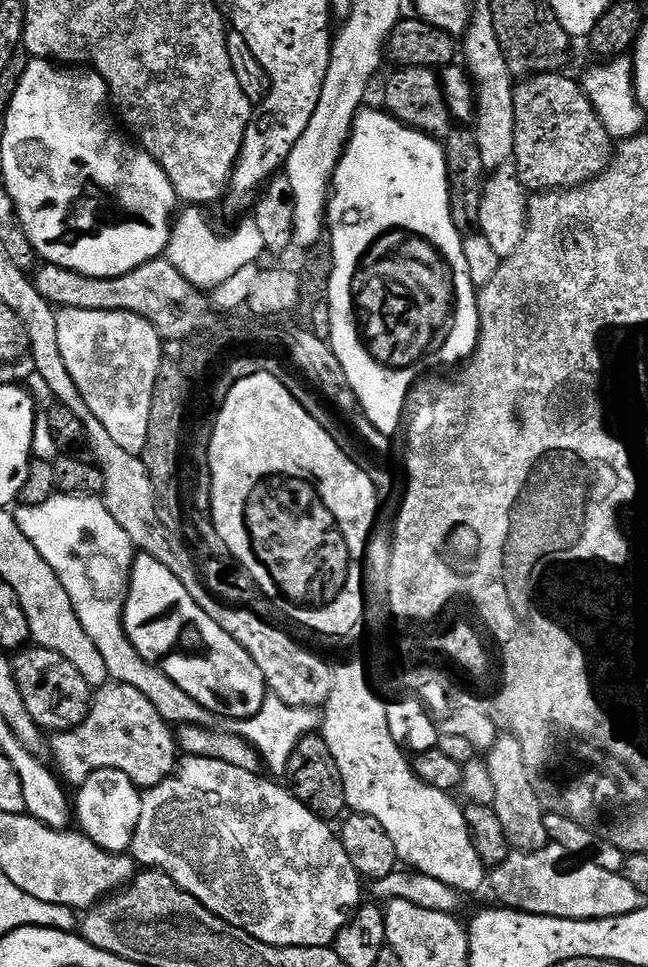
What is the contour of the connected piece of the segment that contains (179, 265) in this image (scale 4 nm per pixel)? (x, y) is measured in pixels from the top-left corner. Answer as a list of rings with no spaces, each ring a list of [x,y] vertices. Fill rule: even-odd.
[[[188,206],[183,209],[179,215],[175,217],[172,225],[172,233],[168,235],[168,244],[166,247],[166,259],[173,264],[178,270],[178,274],[182,274],[182,278],[186,278],[192,283],[193,288],[197,290],[216,290],[222,282],[226,282],[226,278],[230,278],[230,274],[234,274],[238,270],[242,270],[242,266],[250,266],[257,263],[261,258],[260,255],[265,255],[266,249],[262,242],[262,234],[258,230],[255,219],[248,218],[237,226],[233,232],[228,232],[225,236],[219,236],[212,229],[212,224],[208,221],[208,216],[203,207]]]

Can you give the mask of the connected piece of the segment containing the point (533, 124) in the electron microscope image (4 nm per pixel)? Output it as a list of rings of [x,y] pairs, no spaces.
[[[544,72],[515,85],[514,171],[525,189],[550,192],[576,188],[608,166],[614,141],[598,118],[583,87],[565,74]]]

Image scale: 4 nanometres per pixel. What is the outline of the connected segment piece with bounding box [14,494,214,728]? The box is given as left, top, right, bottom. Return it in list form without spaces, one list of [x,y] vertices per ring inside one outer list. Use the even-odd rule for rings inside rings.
[[[57,494],[38,506],[20,506],[14,515],[22,534],[30,538],[34,550],[54,570],[56,581],[63,586],[82,630],[102,654],[109,677],[115,683],[132,686],[146,696],[160,717],[178,726],[199,724],[212,728],[214,717],[194,698],[187,696],[159,668],[147,664],[136,653],[124,633],[122,615],[124,598],[132,571],[134,549],[126,530],[110,518],[103,499],[96,494]]]

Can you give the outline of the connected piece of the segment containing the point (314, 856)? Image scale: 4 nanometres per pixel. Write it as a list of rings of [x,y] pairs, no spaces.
[[[184,756],[177,763],[172,775],[141,795],[138,824],[133,830],[130,855],[137,865],[167,874],[183,892],[190,894],[203,908],[210,910],[210,914],[250,934],[258,942],[268,944],[272,948],[326,948],[335,941],[337,933],[348,925],[349,920],[352,919],[352,913],[362,903],[362,897],[360,897],[362,878],[354,870],[354,862],[346,858],[346,850],[332,827],[329,821],[317,818],[297,796],[292,795],[283,783],[267,775],[242,770],[238,766],[230,766],[230,762],[222,762],[214,758]]]

